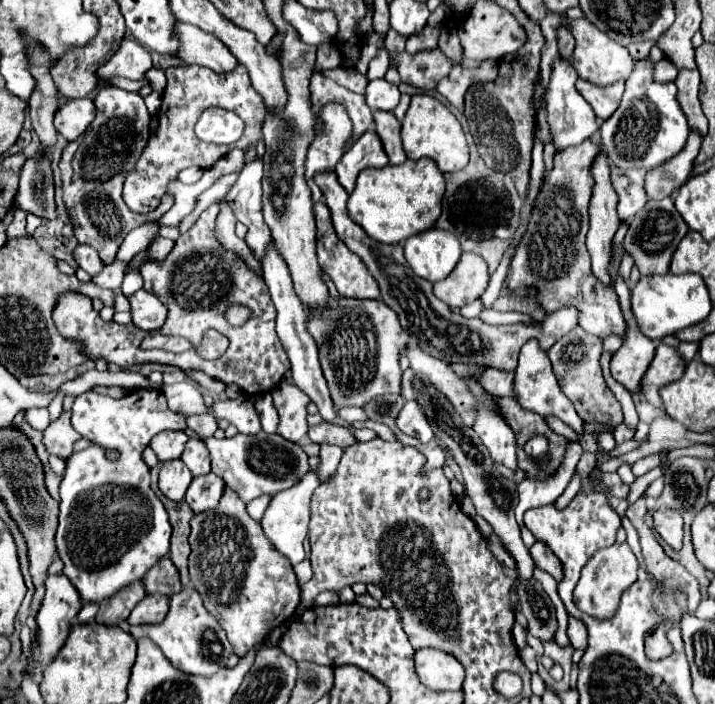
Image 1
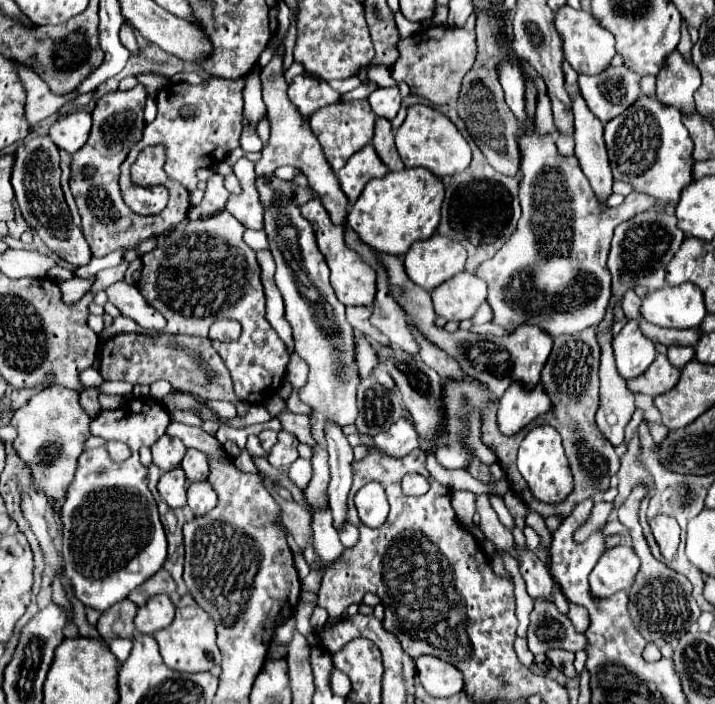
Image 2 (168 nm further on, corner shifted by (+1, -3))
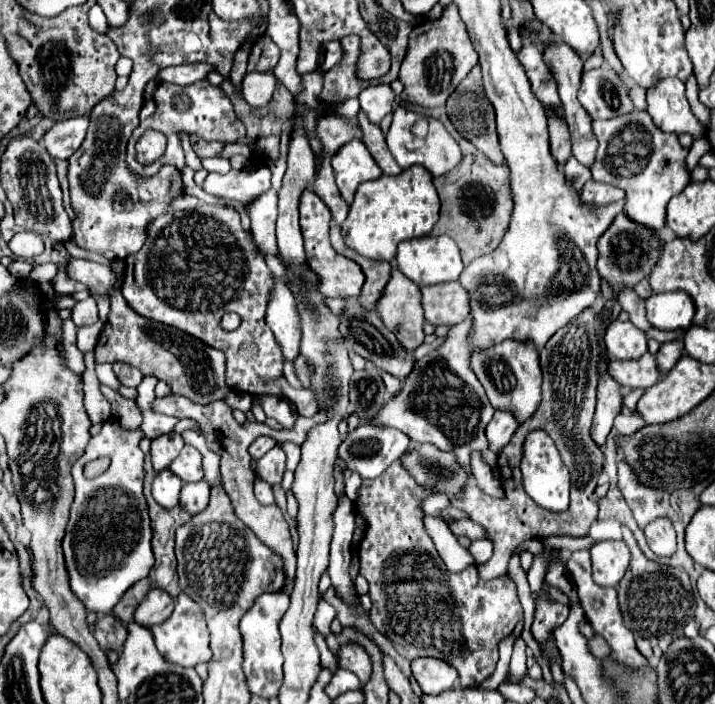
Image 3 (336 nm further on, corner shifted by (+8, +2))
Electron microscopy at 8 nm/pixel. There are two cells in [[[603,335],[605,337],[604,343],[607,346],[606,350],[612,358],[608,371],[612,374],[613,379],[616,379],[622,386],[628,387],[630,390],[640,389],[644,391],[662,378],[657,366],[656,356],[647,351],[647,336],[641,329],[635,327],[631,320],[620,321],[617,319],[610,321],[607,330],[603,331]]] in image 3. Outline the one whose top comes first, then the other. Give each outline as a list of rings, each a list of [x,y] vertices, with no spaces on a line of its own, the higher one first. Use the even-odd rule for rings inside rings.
[[[631,320],[610,321],[603,335],[606,350],[612,360],[637,360],[648,352],[647,336],[641,329],[635,327]]]
[[[647,352],[637,360],[611,360],[608,371],[622,386],[632,389],[648,389],[662,378],[656,356]]]

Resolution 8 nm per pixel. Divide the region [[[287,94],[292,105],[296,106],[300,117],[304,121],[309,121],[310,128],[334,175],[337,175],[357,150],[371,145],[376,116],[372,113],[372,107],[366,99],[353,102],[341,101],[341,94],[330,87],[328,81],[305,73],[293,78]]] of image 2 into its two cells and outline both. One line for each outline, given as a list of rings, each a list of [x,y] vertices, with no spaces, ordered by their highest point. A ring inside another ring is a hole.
[[[305,73],[293,78],[287,94],[304,121],[309,121],[320,107],[341,101],[341,94],[330,87],[328,81]]]
[[[366,99],[339,101],[332,105],[320,107],[309,119],[309,125],[322,148],[324,158],[331,165],[334,175],[346,165],[348,159],[357,150],[371,145],[375,127],[375,114]]]

